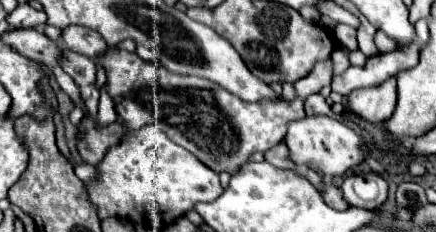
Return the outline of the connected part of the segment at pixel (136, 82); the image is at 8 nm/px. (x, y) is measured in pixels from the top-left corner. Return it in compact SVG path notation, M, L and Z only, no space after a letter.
M108 48L106 54L98 58L98 64L106 68L108 92L114 98L116 112L120 120L130 128L140 128L146 124L164 126L166 136L178 146L192 152L200 162L204 162L214 172L236 174L244 164L250 162L254 152L266 152L276 146L286 136L286 126L290 120L304 118L304 98L320 92L322 86L330 86L332 58L326 62L316 62L314 70L306 78L300 78L294 88L298 98L286 102L242 102L228 90L212 84L210 80L196 76L178 76L162 68L160 62L140 60L136 54L128 54L118 48Z

